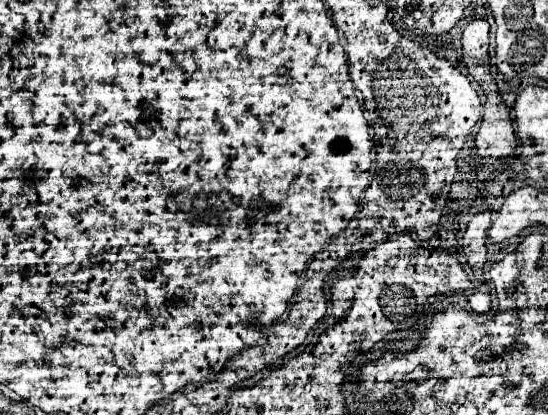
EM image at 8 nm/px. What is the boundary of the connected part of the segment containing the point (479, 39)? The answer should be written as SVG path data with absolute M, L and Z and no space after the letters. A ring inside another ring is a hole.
M475 19L463 31L463 63L477 81L489 79L489 23L485 19Z

